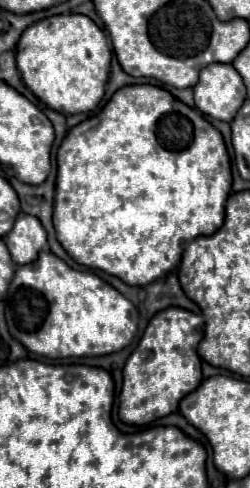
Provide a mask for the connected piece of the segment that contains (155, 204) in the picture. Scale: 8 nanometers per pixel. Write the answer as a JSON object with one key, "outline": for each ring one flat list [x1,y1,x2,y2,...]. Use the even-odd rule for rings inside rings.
{"outline":[[137,84,137,86,119,88,99,114,79,122,75,128,71,128,67,132,67,136,61,142,59,152,57,152,57,164,59,164,59,172,57,172,57,190,55,190,53,213,57,240,67,250,67,254,73,256,75,262,89,266,89,268,95,266,107,274,121,278,125,284,145,286,145,284,165,276,167,272,171,272,173,268,179,266,181,254,183,254,187,242,191,242,195,236,209,236,209,234,217,232,217,228,221,228,221,224,225,220,225,202,227,202,227,196,231,194,231,164,229,164,229,154,227,154,227,146,223,142,223,136,197,110,193,110,187,104,183,104,181,100,177,100,165,88,159,88,153,84]]}

